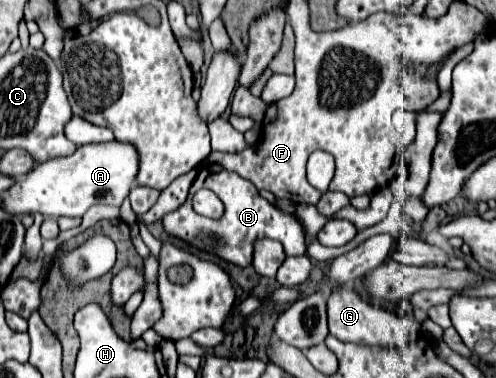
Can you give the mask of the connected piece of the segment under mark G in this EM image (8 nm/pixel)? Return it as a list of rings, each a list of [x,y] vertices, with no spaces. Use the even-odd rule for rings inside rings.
[[[340,289],[330,295],[328,299],[328,327],[330,335],[344,341],[344,343],[358,343],[358,345],[378,345],[378,347],[394,347],[406,349],[410,341],[420,335],[420,323],[406,315],[394,315],[390,311],[378,309],[370,305],[362,295],[352,289]]]

